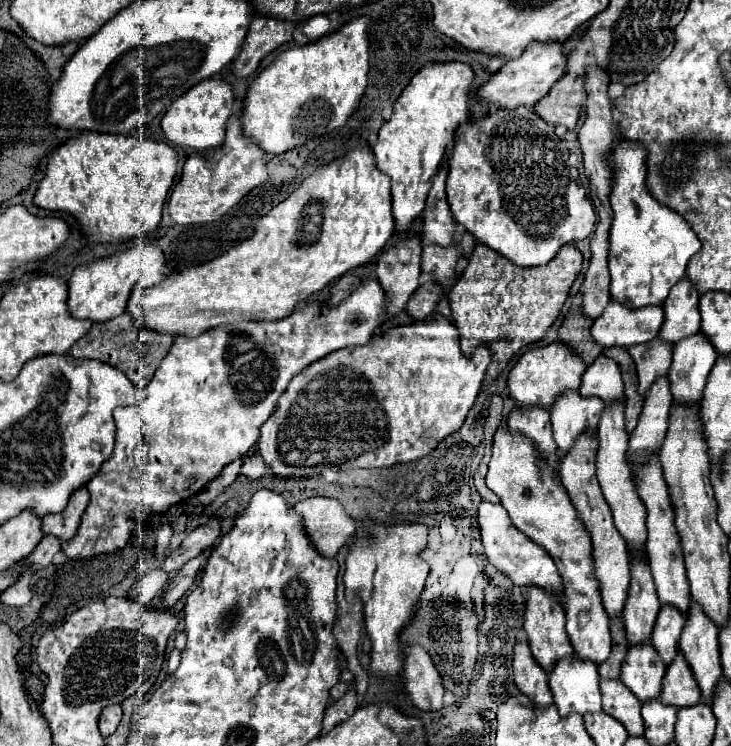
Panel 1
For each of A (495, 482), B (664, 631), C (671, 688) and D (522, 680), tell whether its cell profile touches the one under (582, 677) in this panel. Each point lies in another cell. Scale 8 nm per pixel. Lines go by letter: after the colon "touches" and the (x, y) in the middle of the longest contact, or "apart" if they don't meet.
A: touches (585, 659)
B: apart
C: apart
D: touches (550, 689)

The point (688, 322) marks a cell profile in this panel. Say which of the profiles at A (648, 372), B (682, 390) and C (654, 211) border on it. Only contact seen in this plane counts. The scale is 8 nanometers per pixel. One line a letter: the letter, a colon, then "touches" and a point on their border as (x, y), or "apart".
A: touches (664, 339)
B: touches (685, 338)
C: touches (671, 288)

